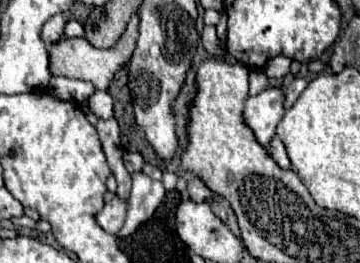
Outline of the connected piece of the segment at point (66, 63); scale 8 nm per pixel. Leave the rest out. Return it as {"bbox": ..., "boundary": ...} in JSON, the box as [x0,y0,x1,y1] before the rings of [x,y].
{"bbox":[49,16,139,90],"boundary":[[[133,16],[123,32],[123,36],[119,38],[119,42],[115,46],[111,46],[111,50],[99,50],[95,46],[91,46],[85,38],[69,38],[63,36],[59,42],[51,44],[49,48],[49,70],[53,76],[67,76],[67,78],[79,78],[79,80],[87,80],[93,82],[93,86],[97,90],[107,90],[109,82],[113,78],[113,74],[129,62],[131,52],[135,50],[135,40],[137,40],[137,26],[139,26],[139,18]]]}

